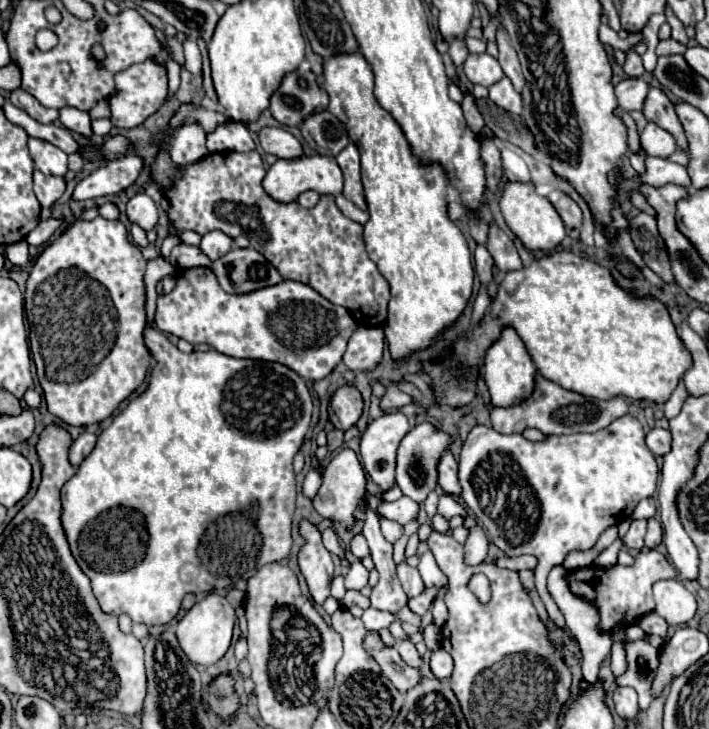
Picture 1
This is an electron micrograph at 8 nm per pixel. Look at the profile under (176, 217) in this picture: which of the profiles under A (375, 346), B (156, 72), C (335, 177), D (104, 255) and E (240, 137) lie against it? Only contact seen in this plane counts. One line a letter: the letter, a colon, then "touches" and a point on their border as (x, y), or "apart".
A: touches (371, 326)
B: apart
C: touches (268, 194)
D: apart
E: touches (232, 150)

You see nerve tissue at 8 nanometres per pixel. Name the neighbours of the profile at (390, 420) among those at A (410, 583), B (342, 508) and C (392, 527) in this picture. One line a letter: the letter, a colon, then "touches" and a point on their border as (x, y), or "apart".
A: apart
B: touches (363, 466)
C: apart

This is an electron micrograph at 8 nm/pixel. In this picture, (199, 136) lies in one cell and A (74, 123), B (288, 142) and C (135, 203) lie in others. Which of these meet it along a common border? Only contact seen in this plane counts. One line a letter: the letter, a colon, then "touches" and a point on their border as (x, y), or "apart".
A: apart
B: apart
C: apart

